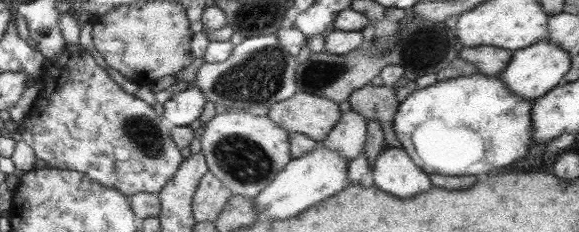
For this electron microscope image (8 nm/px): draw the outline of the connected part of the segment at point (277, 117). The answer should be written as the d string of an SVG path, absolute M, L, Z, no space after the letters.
M295 91L290 98L271 104L266 117L288 133L296 133L320 143L340 121L338 104L318 95Z

